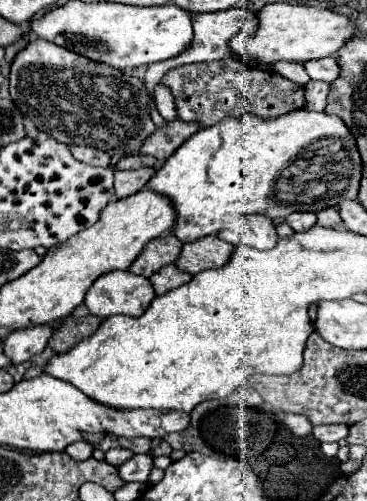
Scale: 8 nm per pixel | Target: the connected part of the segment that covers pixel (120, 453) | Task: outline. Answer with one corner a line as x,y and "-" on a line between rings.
118,447
118,449
110,449
110,451
106,451
104,461
106,461
106,463
114,463
116,467
120,467
120,465
126,463
132,455
134,455
134,453
132,453
130,449
122,449
122,447

